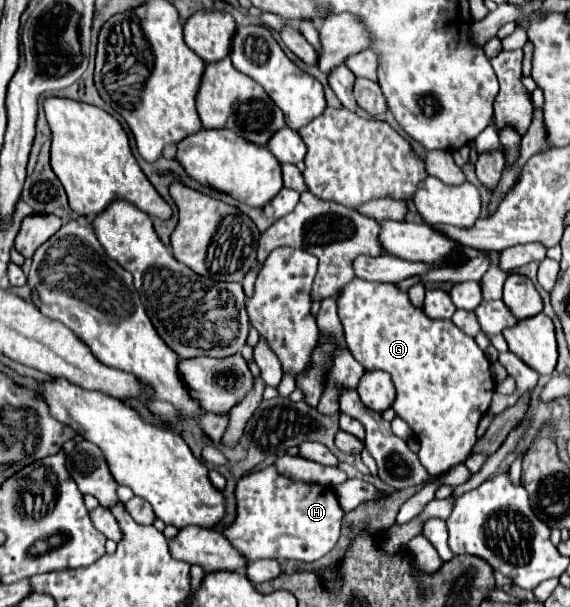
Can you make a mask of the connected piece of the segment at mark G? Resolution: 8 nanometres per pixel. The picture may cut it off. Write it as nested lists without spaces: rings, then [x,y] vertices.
[[[361,278],[345,284],[339,298],[339,318],[345,332],[347,348],[353,352],[355,360],[363,364],[365,370],[385,370],[391,374],[397,398],[391,408],[401,416],[413,430],[419,442],[419,460],[431,476],[447,472],[451,466],[463,464],[477,440],[475,430],[481,416],[491,404],[495,392],[495,382],[489,370],[489,360],[485,352],[475,344],[475,340],[463,334],[451,320],[429,320],[423,310],[409,302],[409,296],[393,284],[373,284]]]

